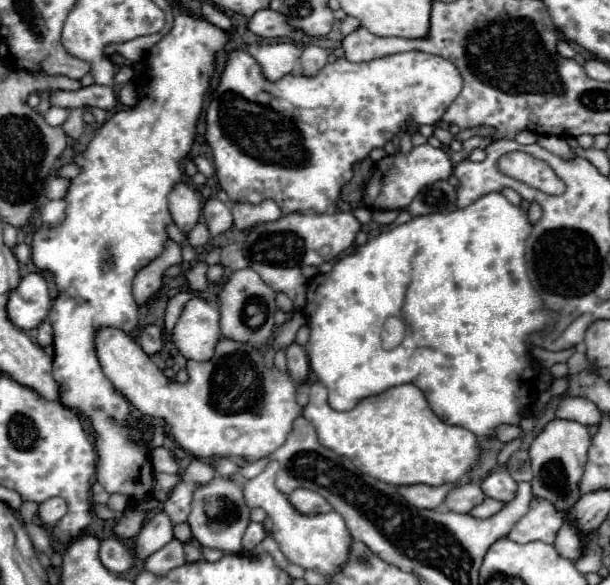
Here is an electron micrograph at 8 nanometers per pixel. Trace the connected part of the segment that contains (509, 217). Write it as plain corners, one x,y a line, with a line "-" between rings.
487,193
487,195
479,197
475,203
467,205
465,209
457,209
451,213
421,215
421,217
415,217
415,219
387,231
387,233
379,233
379,235
371,237
367,243
363,243
353,255
339,259
329,273
325,273
323,277
317,277
313,281
315,283
313,295
309,295
309,301
303,309
309,329
311,329
305,349
309,355
311,371
317,375
317,379
321,383
325,383
325,387
329,391
329,401
331,401
329,405
335,411
349,411
349,407
353,407
353,403
357,403
357,399
363,399
369,395
379,395
395,385
413,383
425,393
433,413
443,423
465,427
471,433
475,433
479,441
495,437
495,427
499,427
499,425
519,425
519,421
523,419
523,415
527,413
527,407
529,407
527,405
529,381
537,381
535,361
531,359
529,337
535,333
545,335
545,333
553,331
555,323
557,323
557,313
545,307
543,299
539,297
539,293
533,289
529,277
525,275
525,241
527,241
531,229
533,229
533,225
529,223
525,209
509,203
501,193

